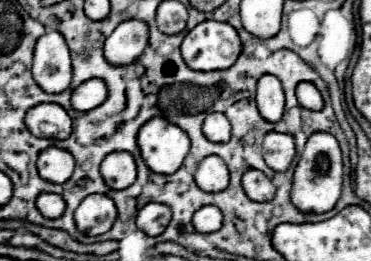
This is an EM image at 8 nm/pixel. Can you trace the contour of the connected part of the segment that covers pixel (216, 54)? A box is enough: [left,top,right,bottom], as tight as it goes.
[182,20,240,70]

